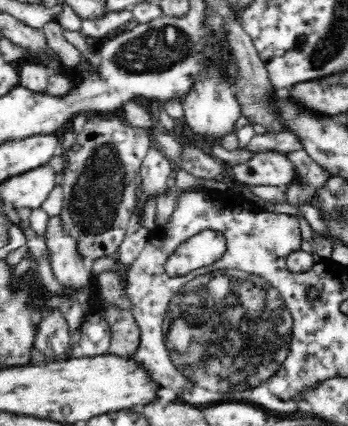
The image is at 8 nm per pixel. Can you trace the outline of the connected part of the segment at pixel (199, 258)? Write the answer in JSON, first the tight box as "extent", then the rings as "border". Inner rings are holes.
{"extent":[164,230,226,277],"border":[[[203,230],[180,243],[164,266],[170,277],[187,277],[195,269],[217,261],[225,251],[226,237],[221,232]]]}

